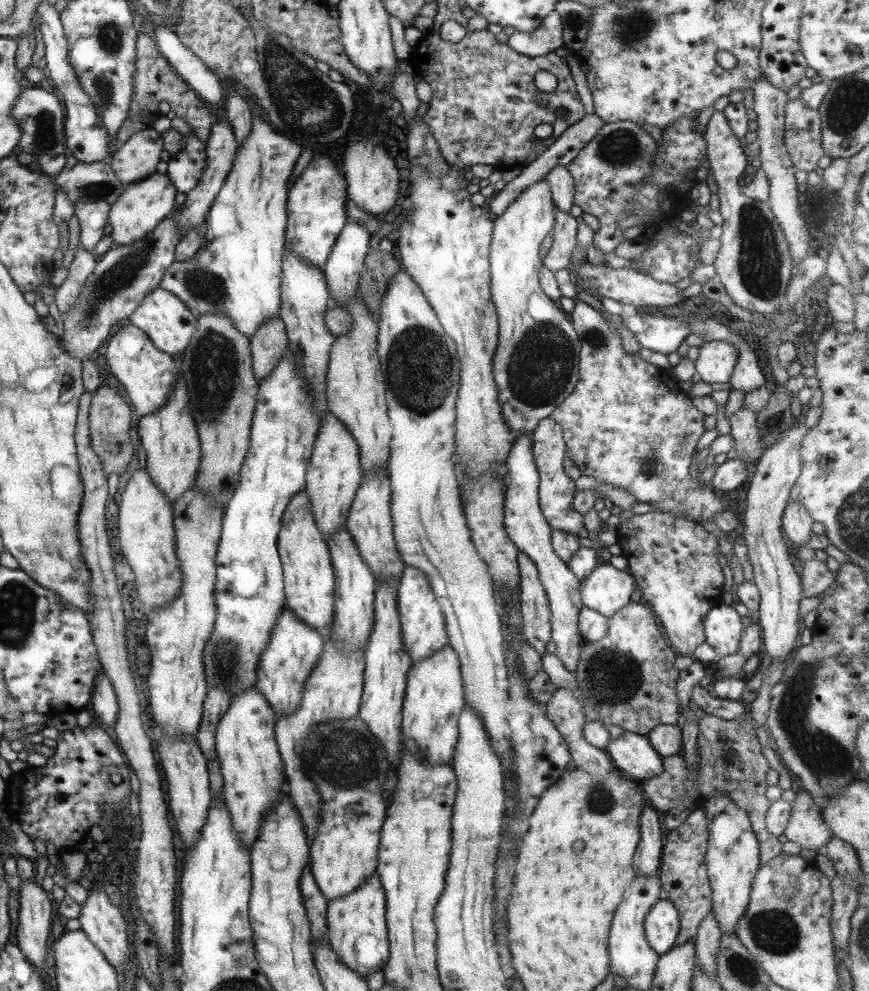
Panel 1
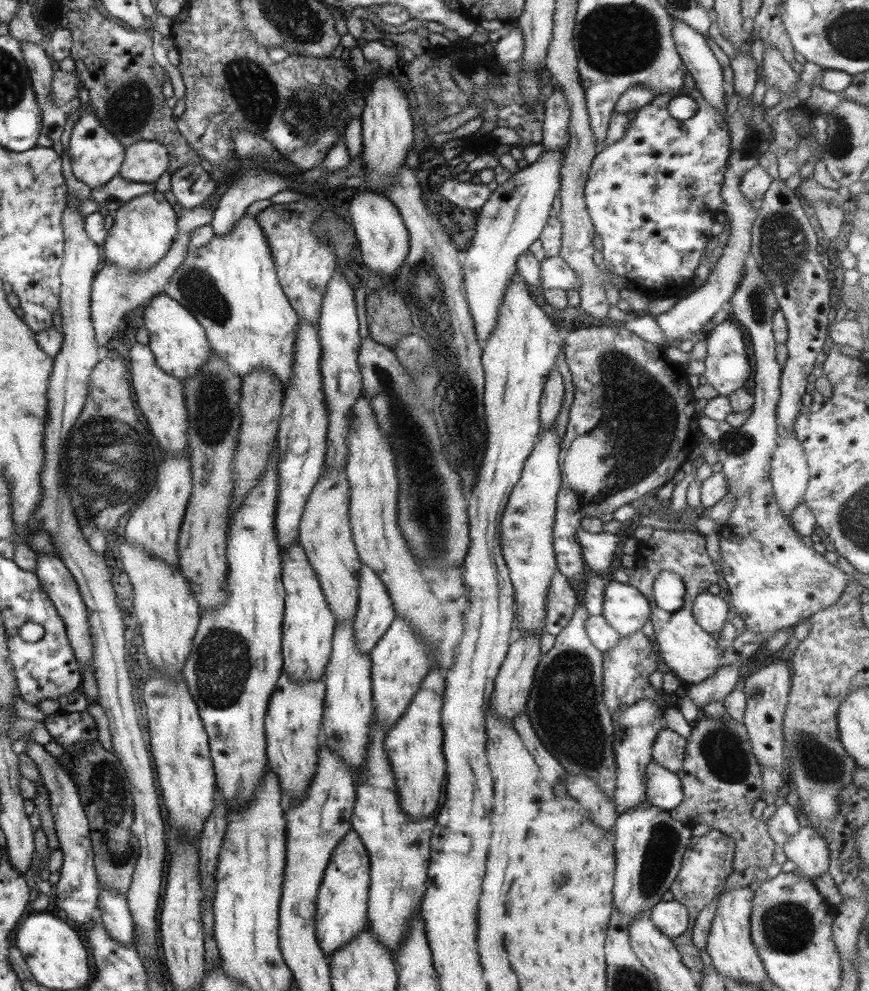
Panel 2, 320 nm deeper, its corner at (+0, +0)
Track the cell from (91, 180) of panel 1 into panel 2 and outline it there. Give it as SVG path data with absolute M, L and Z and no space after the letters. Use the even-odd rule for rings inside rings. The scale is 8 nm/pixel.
M117 174L104 186L91 190L89 199L95 202L97 208L106 208L110 211L152 190L154 190L152 183L131 182Z

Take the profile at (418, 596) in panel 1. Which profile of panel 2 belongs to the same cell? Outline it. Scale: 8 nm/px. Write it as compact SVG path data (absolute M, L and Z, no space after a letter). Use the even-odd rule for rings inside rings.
M396 616L389 629L381 635L379 642L368 654L370 660L370 685L373 703L373 716L376 725L383 732L389 730L401 718L409 706L413 695L418 691L419 683L429 672L430 665L424 642L404 618Z

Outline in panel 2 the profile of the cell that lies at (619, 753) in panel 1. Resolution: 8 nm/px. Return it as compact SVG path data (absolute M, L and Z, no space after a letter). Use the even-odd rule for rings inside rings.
M651 761L645 773L646 801L668 812L678 806L682 799L679 777Z

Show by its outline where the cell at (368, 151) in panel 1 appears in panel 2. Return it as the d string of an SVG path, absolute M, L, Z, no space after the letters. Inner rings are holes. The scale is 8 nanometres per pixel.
M370 190L358 191L353 195L348 212L363 264L367 266L367 270L383 279L387 278L403 264L408 253L408 230L401 215L383 193Z

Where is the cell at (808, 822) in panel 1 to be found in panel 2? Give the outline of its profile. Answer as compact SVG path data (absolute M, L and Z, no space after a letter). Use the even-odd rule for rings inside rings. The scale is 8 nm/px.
M809 825L799 828L789 841L782 845L787 861L795 865L802 877L814 879L828 872L829 850L817 830Z

